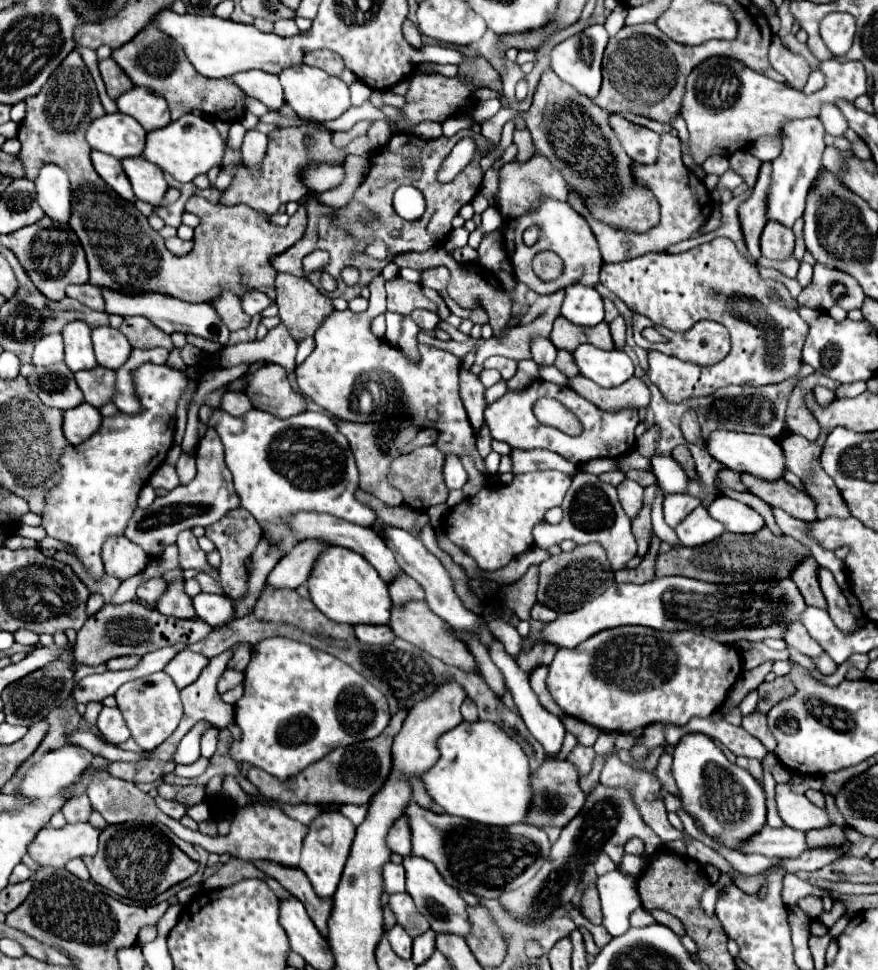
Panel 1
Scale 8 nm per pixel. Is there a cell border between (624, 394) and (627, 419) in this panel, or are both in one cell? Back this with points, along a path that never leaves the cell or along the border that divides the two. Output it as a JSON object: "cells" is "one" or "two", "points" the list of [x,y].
{"cells":"two","points":[[569,387],[586,400],[593,402],[600,410],[605,410],[606,412],[622,411],[629,407],[639,409]]}

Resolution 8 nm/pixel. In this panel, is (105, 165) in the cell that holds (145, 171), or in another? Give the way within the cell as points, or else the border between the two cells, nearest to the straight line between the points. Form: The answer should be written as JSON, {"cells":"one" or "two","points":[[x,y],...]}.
{"cells":"two","points":[[122,161],[124,172],[126,173],[126,176],[128,176],[128,178],[130,179],[135,194],[135,199]]}

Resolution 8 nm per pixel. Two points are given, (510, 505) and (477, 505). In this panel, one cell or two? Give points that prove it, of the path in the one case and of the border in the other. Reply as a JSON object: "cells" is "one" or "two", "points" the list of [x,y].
{"cells":"one","points":[[493,501]]}

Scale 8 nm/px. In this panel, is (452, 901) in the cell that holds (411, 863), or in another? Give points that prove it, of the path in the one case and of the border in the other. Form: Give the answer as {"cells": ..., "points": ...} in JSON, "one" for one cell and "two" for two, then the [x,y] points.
{"cells":"one","points":[[427,885]]}

